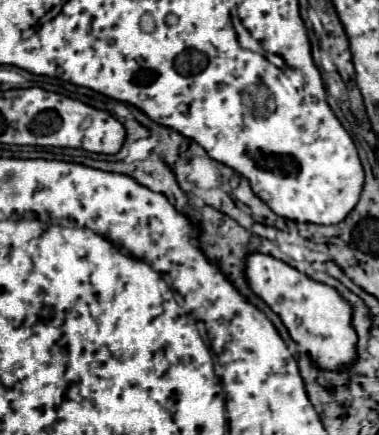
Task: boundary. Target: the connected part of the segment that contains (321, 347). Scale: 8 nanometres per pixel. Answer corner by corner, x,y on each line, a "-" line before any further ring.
262,253
248,255
246,279
252,291
282,317
292,339
296,339
296,343
316,359
316,365
324,369
344,369
356,359
356,333
350,325
352,307
336,289
316,283
284,261

